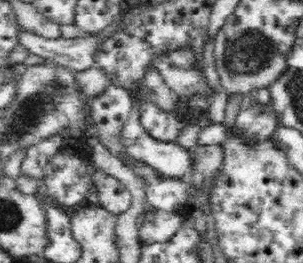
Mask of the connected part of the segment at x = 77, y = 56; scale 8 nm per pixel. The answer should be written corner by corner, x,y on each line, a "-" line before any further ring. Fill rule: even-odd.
20,29
16,34
17,43
23,45
29,53
40,55
44,58
57,60
59,64
65,64
80,72
94,65
94,51
103,37
84,37
84,38
61,38
45,39
43,35
37,35
33,31

